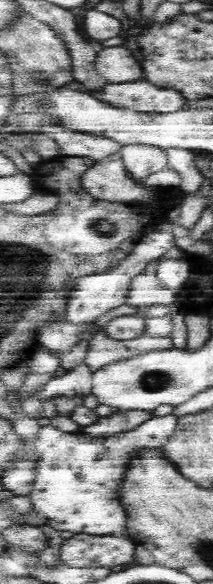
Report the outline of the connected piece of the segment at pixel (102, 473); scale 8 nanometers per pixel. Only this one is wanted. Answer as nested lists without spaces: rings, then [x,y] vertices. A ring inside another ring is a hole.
[[[171,415],[165,417],[152,416],[141,425],[122,433],[112,435],[85,434],[63,432],[57,427],[42,427],[39,437],[37,437],[35,448],[39,460],[37,462],[37,479],[35,487],[29,495],[33,501],[35,511],[47,515],[49,525],[55,527],[57,531],[75,531],[75,533],[88,533],[89,535],[107,535],[129,538],[133,542],[134,565],[151,566],[155,565],[155,556],[150,553],[139,540],[129,533],[128,513],[123,504],[122,485],[131,469],[133,461],[141,459],[141,453],[162,453],[162,448],[172,438],[176,429],[177,418]]]

